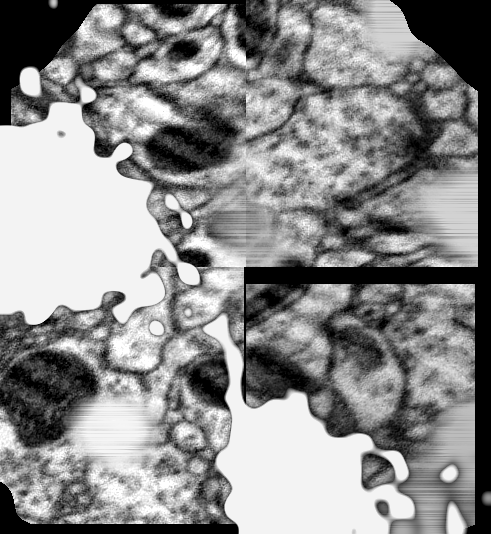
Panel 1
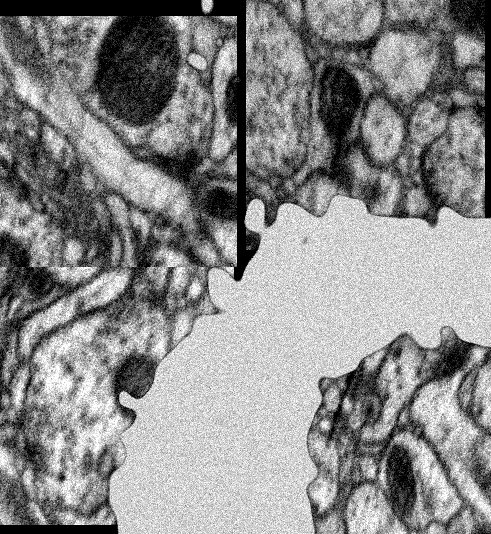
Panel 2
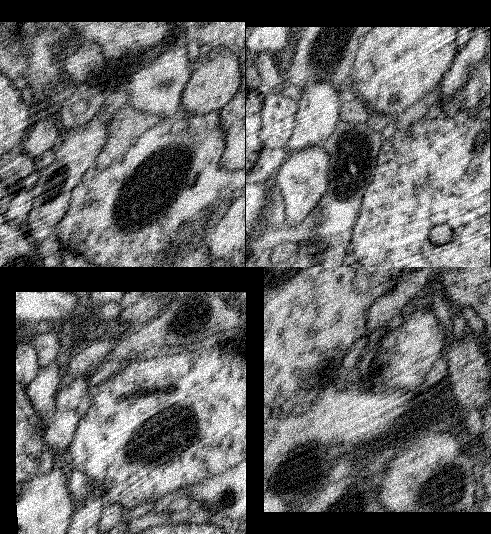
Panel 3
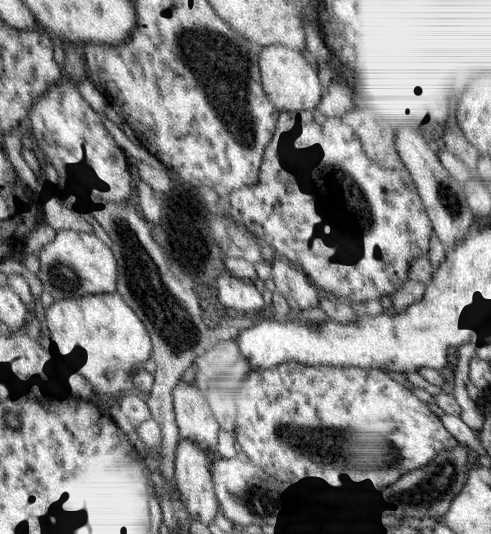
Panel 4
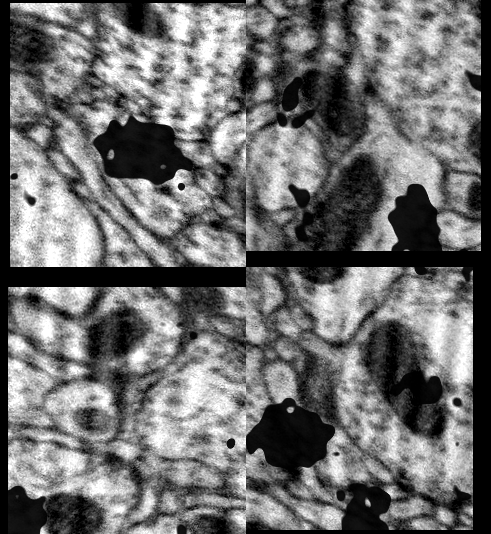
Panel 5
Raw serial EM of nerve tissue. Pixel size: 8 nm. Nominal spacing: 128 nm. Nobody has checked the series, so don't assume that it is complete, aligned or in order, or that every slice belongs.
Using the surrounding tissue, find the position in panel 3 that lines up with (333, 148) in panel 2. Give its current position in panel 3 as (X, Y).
(336, 204)

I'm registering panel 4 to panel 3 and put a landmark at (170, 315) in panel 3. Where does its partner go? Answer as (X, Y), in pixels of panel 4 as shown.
(343, 333)

